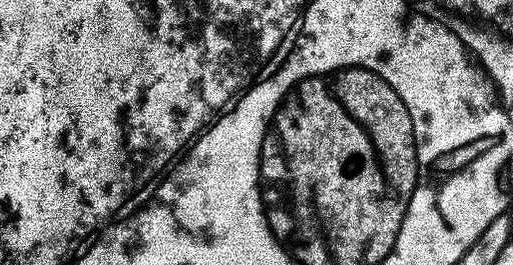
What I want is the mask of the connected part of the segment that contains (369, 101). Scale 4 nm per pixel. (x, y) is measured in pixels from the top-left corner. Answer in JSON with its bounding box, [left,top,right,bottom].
[331,64,421,198]

